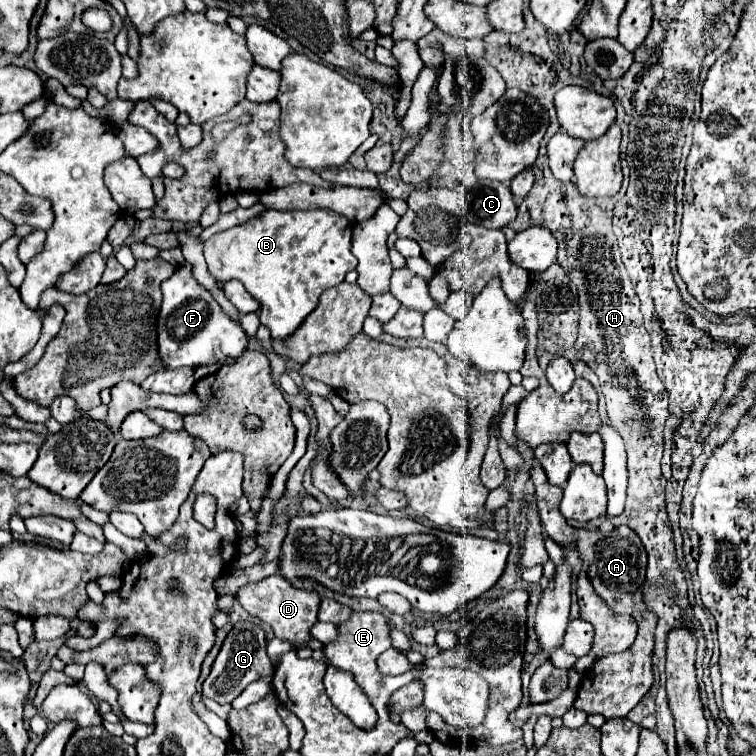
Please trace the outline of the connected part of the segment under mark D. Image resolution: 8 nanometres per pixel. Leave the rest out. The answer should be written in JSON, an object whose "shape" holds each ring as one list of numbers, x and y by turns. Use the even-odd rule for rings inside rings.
{"shape":[[272,575,262,579,260,583,242,587,236,593,236,597,252,617,258,617,260,621,268,623,274,629,276,637,292,641,298,649,306,647,306,641,310,639,310,627,316,623,318,605,320,605,320,597,316,593,290,587,290,583,282,575]]}

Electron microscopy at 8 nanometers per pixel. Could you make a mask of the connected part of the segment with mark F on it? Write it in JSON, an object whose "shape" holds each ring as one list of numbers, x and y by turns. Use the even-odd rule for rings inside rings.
{"shape":[[190,263,176,267,174,275,162,283,162,309,158,317,158,351,168,369,176,367,202,367,222,361,224,357,240,357,246,351,248,337,244,329,230,319,212,295,198,285,192,275]]}

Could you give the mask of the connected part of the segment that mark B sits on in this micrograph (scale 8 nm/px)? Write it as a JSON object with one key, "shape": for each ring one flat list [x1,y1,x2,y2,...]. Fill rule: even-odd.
{"shape":[[266,209,262,215,248,219,242,225,232,229,214,233,208,241,204,241,204,257,208,263,208,271,220,283,230,279,238,279,244,283,246,291,252,293,254,299,260,301,260,323,270,329,272,339,286,341,306,319,308,313,318,305,320,295,344,281,346,273,356,267,356,257,350,251,352,239,352,223,328,209,314,211,274,211]]}

